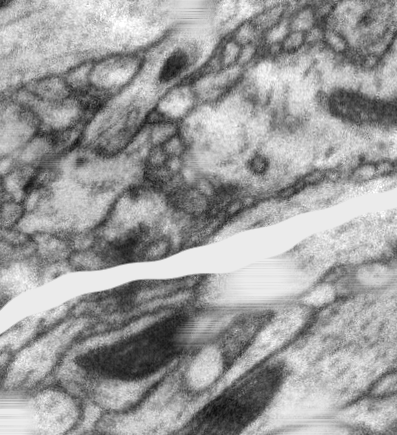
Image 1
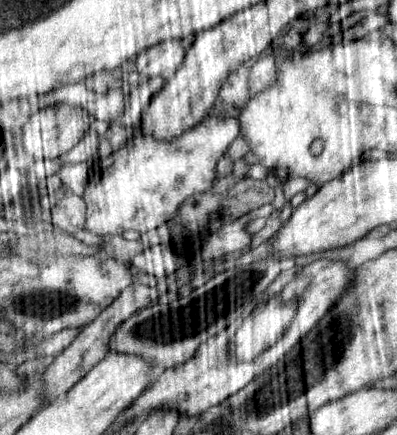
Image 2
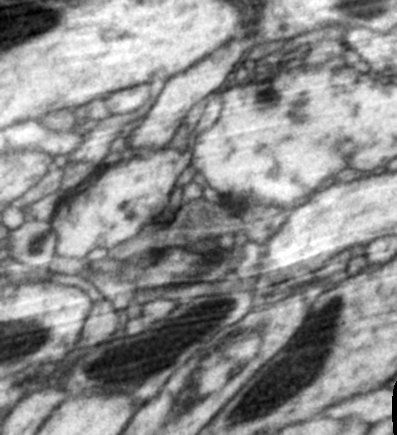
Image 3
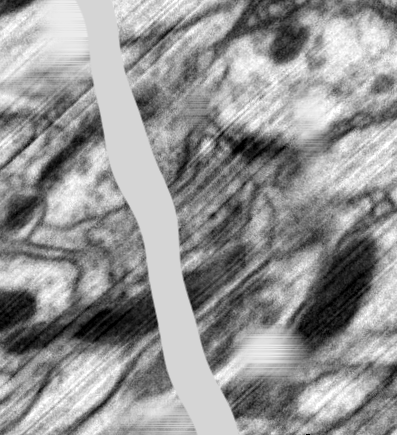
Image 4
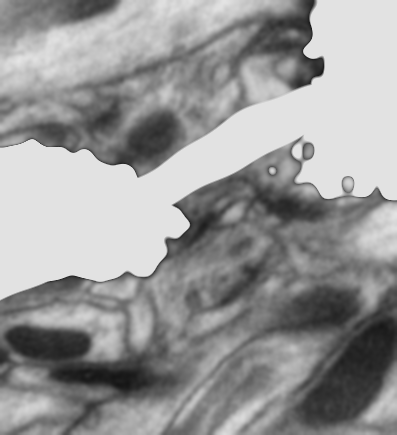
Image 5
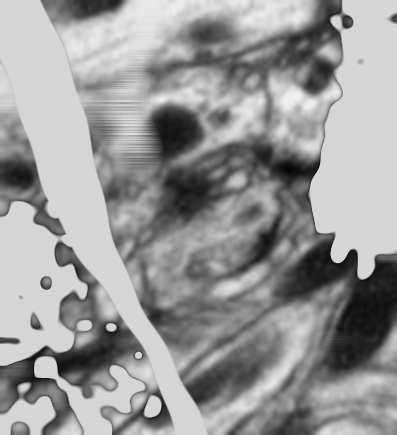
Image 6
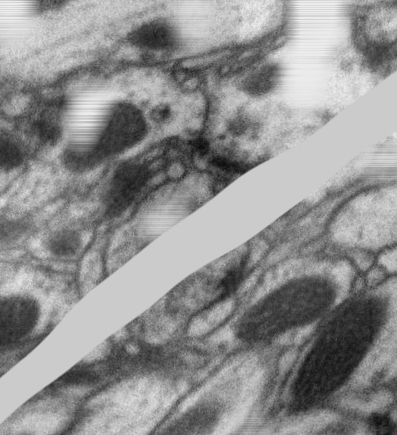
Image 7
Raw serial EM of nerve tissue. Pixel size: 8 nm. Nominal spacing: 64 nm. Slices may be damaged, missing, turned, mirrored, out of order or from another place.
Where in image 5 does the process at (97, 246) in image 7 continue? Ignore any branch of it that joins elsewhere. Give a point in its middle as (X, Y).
(141, 323)

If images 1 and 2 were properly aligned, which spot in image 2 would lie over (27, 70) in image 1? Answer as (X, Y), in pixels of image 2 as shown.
(84, 64)

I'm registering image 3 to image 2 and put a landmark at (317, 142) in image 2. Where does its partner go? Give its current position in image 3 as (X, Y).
(272, 168)

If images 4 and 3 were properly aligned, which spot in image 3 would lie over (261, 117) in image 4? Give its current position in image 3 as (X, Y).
(247, 171)

